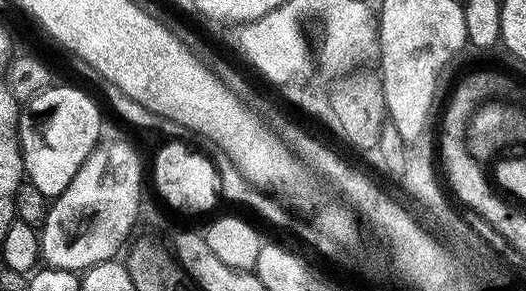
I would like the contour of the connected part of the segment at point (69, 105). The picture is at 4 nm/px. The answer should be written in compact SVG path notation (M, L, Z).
M53 83L24 102L17 119L17 134L21 140L21 154L27 181L38 188L44 197L52 199L58 197L63 191L67 191L67 183L75 179L75 171L83 167L83 163L102 140L101 109L83 90L76 89L73 85Z

